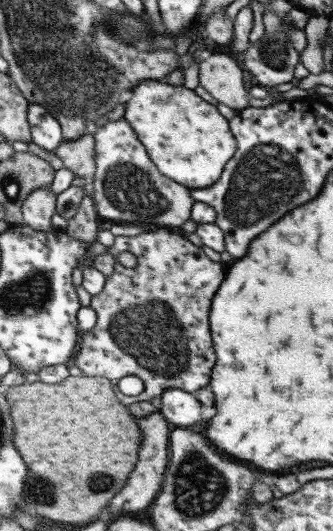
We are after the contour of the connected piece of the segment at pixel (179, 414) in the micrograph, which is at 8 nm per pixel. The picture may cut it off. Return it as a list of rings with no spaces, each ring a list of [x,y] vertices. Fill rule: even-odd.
[[[169,388],[160,395],[160,414],[176,426],[198,423],[201,404],[192,393],[179,388]]]

